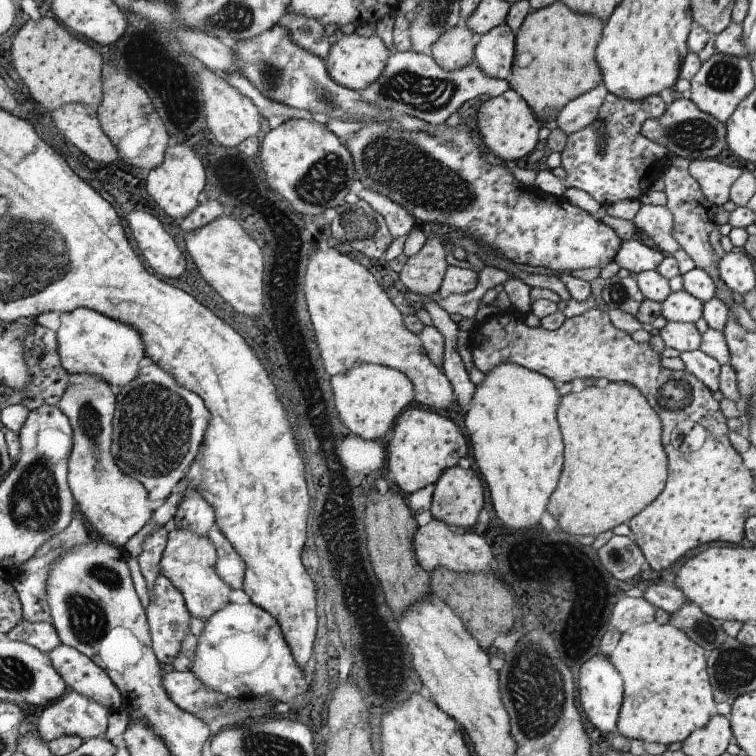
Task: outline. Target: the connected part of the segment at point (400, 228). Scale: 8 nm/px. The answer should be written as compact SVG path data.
M363 188L358 193L358 197L360 200L368 202L376 212L384 217L393 239L408 234L415 227L414 216L404 206L400 206L392 198L386 198L379 191Z

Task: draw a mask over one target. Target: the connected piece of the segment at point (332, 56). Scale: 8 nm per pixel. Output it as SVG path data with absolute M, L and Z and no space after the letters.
M353 33L344 35L343 38L340 38L340 40L336 42L336 44L332 45L328 56L324 60L328 74L330 74L334 82L337 82L346 88L361 91L366 90L372 82L378 81L379 78L383 76L384 70L387 69L387 64L390 60L388 54L390 54L388 48L384 46L384 42L382 42L377 35L368 38L367 36L360 36L359 34Z

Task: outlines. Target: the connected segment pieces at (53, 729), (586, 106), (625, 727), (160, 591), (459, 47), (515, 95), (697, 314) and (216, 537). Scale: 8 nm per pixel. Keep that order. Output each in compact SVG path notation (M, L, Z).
M72 691L43 710L38 732L46 742L70 735L87 741L105 736L111 713L92 698Z
M602 83L600 86L596 86L596 88L575 98L560 111L556 122L558 128L569 135L590 126L592 121L596 120L608 93L608 89Z
M654 620L622 633L609 658L623 680L623 700L617 720L618 732L622 736L665 745L683 743L693 730L706 726L717 712L709 672L706 670L706 652L674 625L657 624Z
M162 575L155 581L152 586L152 598L149 598L147 606L148 622L151 623L151 635L154 639L155 653L159 656L160 662L164 664L172 664L176 660L176 656L180 656L182 652L182 640L188 638L190 631L191 614L186 608L182 593Z
M460 22L434 42L434 46L430 48L430 55L446 72L460 70L475 60L476 43L475 32L468 30L468 26Z
M510 88L500 96L491 97L480 106L476 115L476 134L488 152L497 156L499 161L521 162L524 156L529 156L537 148L540 124L534 118L530 104L518 91Z
M684 289L671 292L661 302L661 315L667 321L695 323L703 318L703 302Z
M210 529L207 535L218 551L217 570L223 581L232 586L232 590L242 589L246 579L246 563L243 558L240 558L238 551L220 529Z

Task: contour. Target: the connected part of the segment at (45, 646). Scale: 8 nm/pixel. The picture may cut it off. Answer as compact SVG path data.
M23 620L6 635L13 641L22 641L23 643L39 647L45 653L52 652L61 643L56 628L54 628L53 623L49 622L31 623Z

